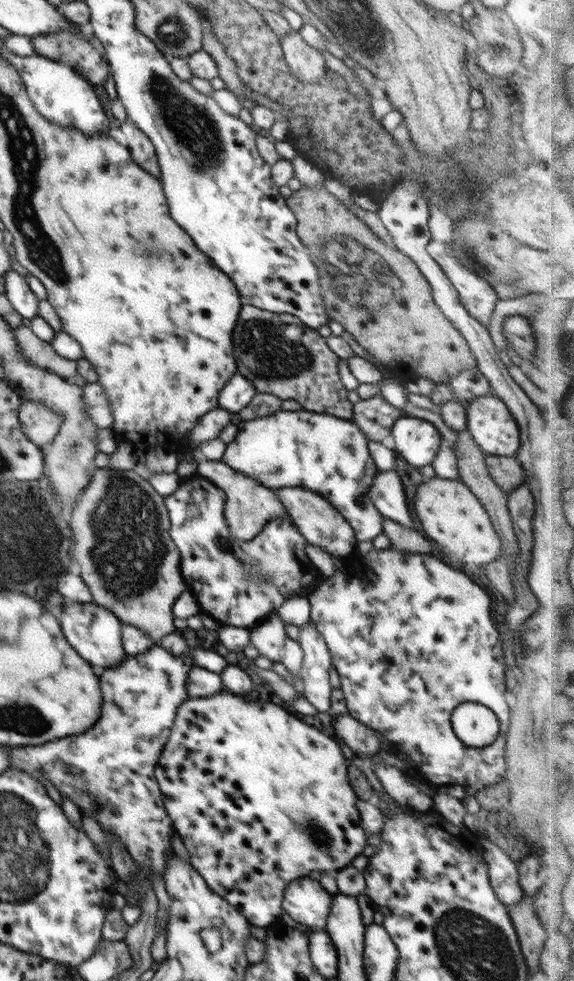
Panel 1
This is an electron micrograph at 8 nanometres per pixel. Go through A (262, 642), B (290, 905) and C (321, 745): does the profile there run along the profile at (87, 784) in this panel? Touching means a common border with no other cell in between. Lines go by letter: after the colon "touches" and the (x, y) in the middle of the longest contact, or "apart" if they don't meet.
A: apart
B: apart
C: touches (159, 760)

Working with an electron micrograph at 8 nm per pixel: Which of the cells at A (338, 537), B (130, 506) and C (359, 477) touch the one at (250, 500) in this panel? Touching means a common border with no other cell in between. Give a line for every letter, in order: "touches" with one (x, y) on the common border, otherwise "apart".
A: touches (282, 504)
B: apart
C: touches (246, 475)

